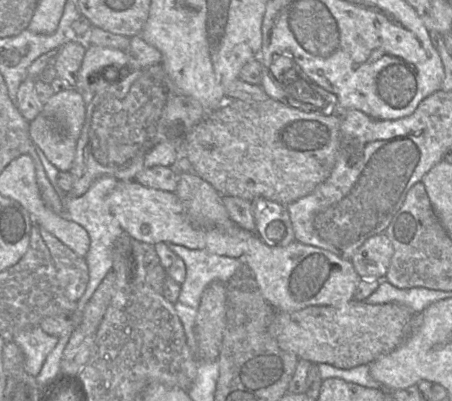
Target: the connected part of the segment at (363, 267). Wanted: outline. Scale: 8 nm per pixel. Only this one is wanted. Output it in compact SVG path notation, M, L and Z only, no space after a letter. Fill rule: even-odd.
M381 233L365 240L350 261L361 278L381 281L385 278L393 253L390 239Z

